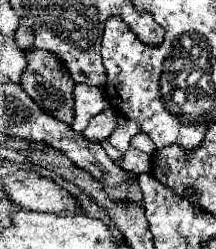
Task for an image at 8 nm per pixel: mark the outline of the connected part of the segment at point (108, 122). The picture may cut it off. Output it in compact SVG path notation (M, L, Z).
M108 106L108 110L102 110L102 114L98 114L90 120L88 128L82 132L84 138L90 142L104 142L108 138L108 134L114 130L116 118L118 118L118 114L114 112L114 108Z

